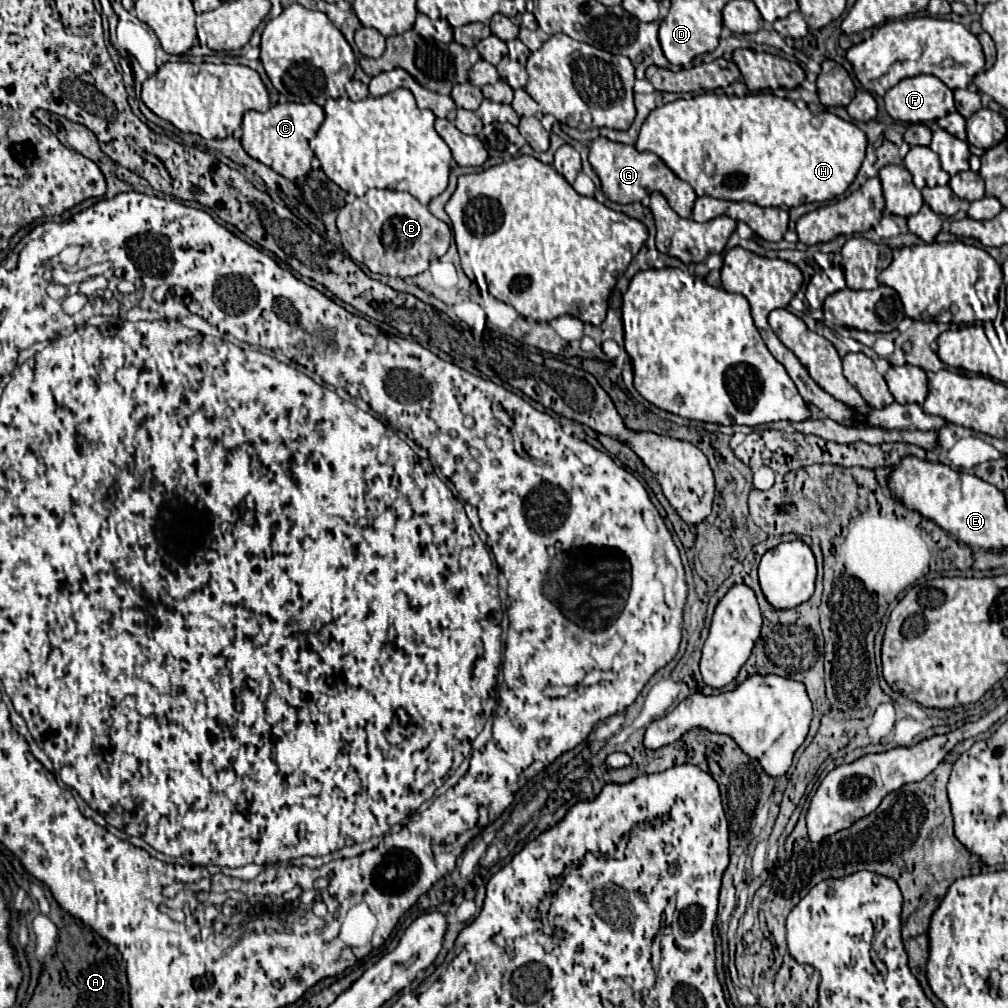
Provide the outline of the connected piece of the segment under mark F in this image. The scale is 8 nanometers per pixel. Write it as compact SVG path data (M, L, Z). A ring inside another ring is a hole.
M927 74L903 78L883 96L883 100L885 100L885 112L897 122L929 122L929 120L939 120L949 112L955 112L953 92L939 78Z

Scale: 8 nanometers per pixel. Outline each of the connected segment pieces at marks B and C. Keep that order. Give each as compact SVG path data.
M373 188L363 198L347 202L337 214L337 228L345 252L363 262L371 272L395 278L417 276L427 270L429 262L441 258L451 240L451 230L435 218L427 206L415 200L409 192L391 192Z
M295 102L275 104L267 112L249 110L243 116L241 144L251 158L273 168L277 174L296 181L305 177L305 174L311 170L313 152L309 148L309 138L315 136L315 132L323 124L323 118L325 118L323 108L313 102L309 102L309 104L295 104Z

